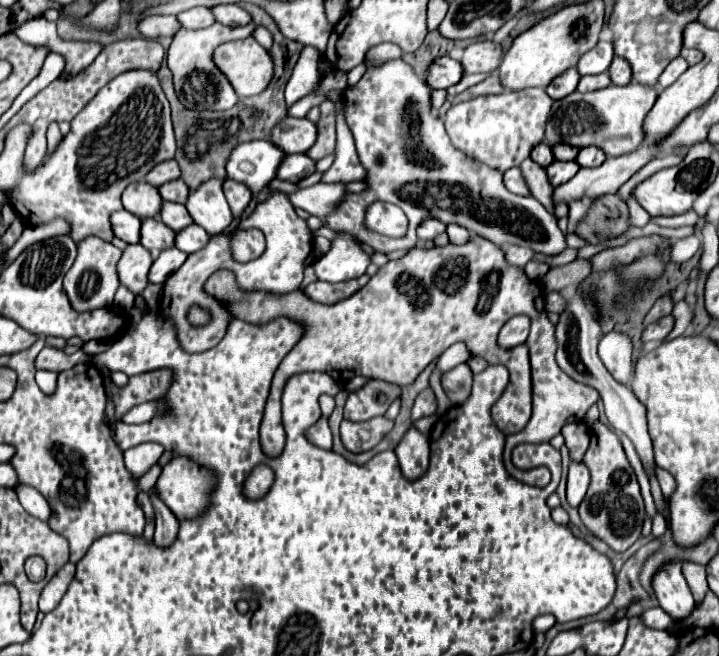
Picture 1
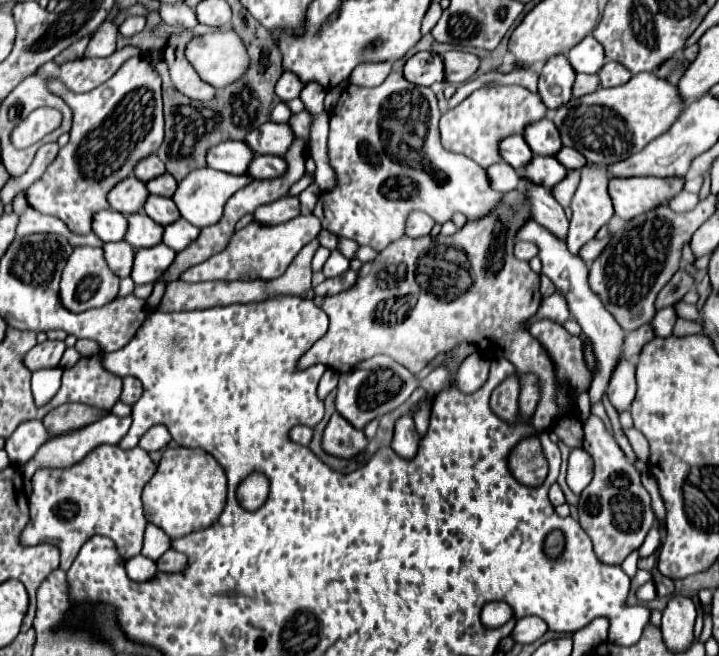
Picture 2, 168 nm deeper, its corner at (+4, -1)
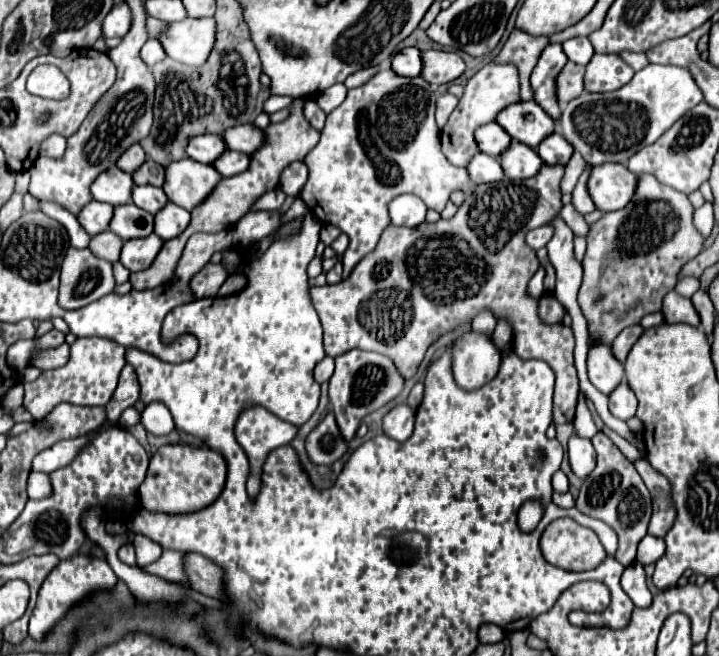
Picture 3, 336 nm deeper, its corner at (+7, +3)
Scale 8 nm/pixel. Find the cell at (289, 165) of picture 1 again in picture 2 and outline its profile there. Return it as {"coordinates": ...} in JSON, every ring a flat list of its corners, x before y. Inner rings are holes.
{"coordinates":[[256,155,248,175,254,179,276,179,282,177,288,169,288,163,284,161,284,157,276,157,276,155]]}

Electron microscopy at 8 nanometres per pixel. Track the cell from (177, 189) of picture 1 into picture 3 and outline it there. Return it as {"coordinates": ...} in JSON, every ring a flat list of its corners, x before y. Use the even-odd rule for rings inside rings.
{"coordinates":[[147,159,145,165,141,165,139,169,135,169,131,173,135,185,155,185,155,187,161,187,163,185,163,179,165,179,165,171,161,165,157,165,155,161]]}

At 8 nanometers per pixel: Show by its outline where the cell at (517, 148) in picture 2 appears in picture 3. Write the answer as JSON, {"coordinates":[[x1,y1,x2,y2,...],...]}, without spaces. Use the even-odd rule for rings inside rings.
{"coordinates":[[497,123,481,125,481,129,477,129,475,137,477,137,479,149,489,153,491,157,499,157,509,147,509,141,511,141,511,137]]}

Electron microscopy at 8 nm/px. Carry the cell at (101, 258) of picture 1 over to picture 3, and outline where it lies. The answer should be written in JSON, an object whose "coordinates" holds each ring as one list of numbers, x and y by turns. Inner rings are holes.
{"coordinates":[[69,249,61,267,59,305,63,309,81,309,115,287,111,263,95,257,89,249]]}

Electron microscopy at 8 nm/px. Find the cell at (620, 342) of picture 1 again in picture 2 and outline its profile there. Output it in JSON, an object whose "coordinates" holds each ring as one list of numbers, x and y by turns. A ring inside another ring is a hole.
{"coordinates":[[620,357,616,369,612,369,612,377,608,383,608,399,618,411,630,409,630,403,636,395,636,381,634,381,634,365]]}

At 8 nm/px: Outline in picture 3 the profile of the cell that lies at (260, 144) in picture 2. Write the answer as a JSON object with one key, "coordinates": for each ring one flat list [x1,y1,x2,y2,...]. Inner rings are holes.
{"coordinates":[[253,123,237,125,233,129,225,129,223,141,225,141,227,149,251,155,253,151,257,151,261,147,261,143,263,143,263,131,259,131]]}

